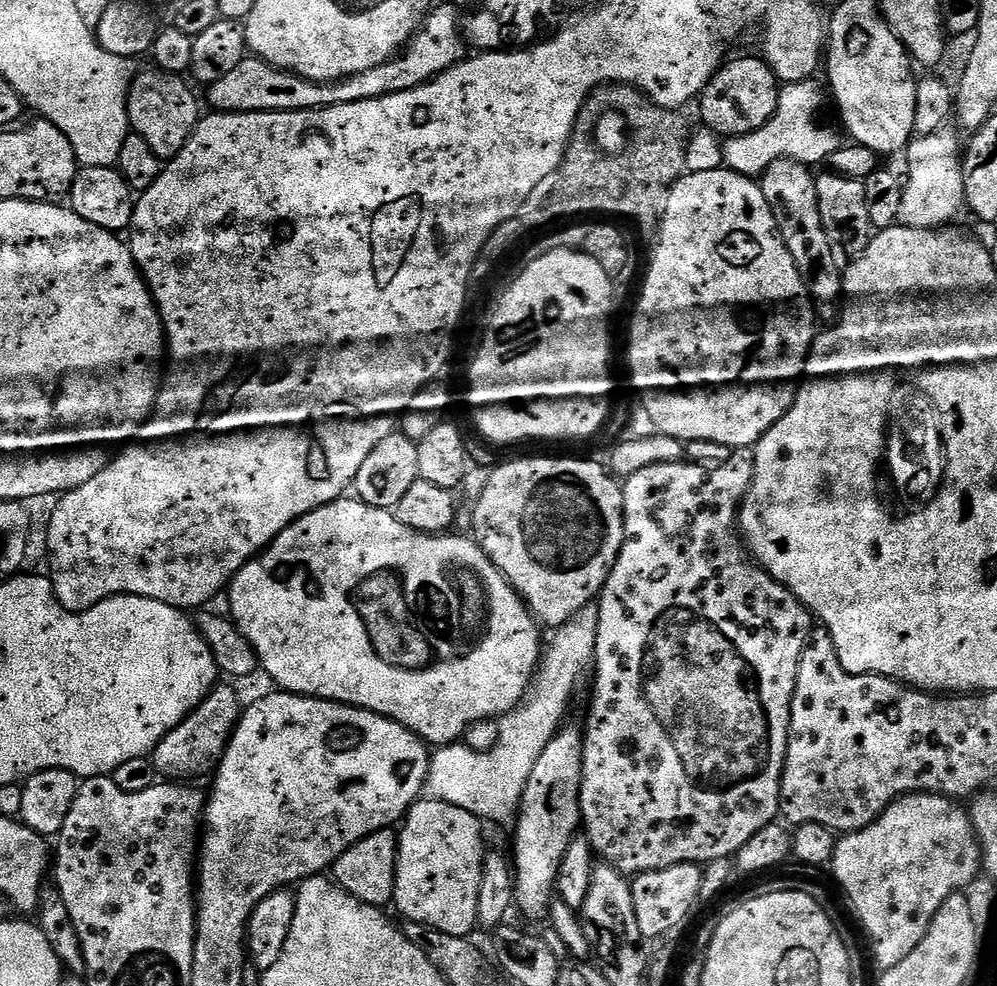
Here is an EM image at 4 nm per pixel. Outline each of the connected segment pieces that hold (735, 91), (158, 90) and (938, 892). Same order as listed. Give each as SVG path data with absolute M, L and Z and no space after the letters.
M729 59L721 67L713 80L704 87L699 97L700 116L705 129L711 129L716 136L745 136L762 126L774 114L780 97L781 81L777 80L771 68L763 59L735 60Z
M141 71L132 81L132 88L128 92L128 123L131 131L143 138L146 146L150 146L161 161L167 162L184 149L201 119L202 111L196 105L195 94L180 81L183 79L179 75L151 71Z
M931 792L901 796L869 828L841 835L836 841L830 871L844 887L861 926L868 931L872 939L872 952L881 969L898 966L898 962L902 962L902 958L906 958L910 950L922 942L934 914L938 914L946 898L967 889L967 884L976 875L981 875L980 843L976 840L967 811L956 804L959 803L955 799Z

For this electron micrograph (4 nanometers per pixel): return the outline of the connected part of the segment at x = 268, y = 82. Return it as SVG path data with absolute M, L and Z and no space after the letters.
M439 4L424 17L424 23L417 28L402 51L382 66L374 66L374 70L359 72L330 84L315 84L312 80L295 76L293 72L275 68L265 60L246 58L238 62L238 66L234 66L226 78L218 78L218 82L207 85L209 109L217 112L311 112L317 108L377 100L390 94L414 90L450 70L466 56L466 45L458 16L456 20L455 6Z

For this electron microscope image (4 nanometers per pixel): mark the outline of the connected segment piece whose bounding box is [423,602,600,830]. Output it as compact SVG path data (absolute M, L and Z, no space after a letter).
M593 602L582 606L578 614L574 614L562 626L551 629L546 638L546 647L540 657L536 675L530 684L526 699L513 712L499 717L500 737L489 752L475 752L463 742L440 746L431 753L428 762L428 776L424 780L423 795L429 800L446 802L450 806L458 806L470 814L479 816L481 821L501 824L508 830L515 829L520 814L520 799L524 793L526 782L530 778L530 770L534 770L534 762L542 758L542 750L555 738L556 733L565 727L568 716L568 703L576 696L584 675L589 675L596 658L596 639L598 638L598 618L600 605Z

